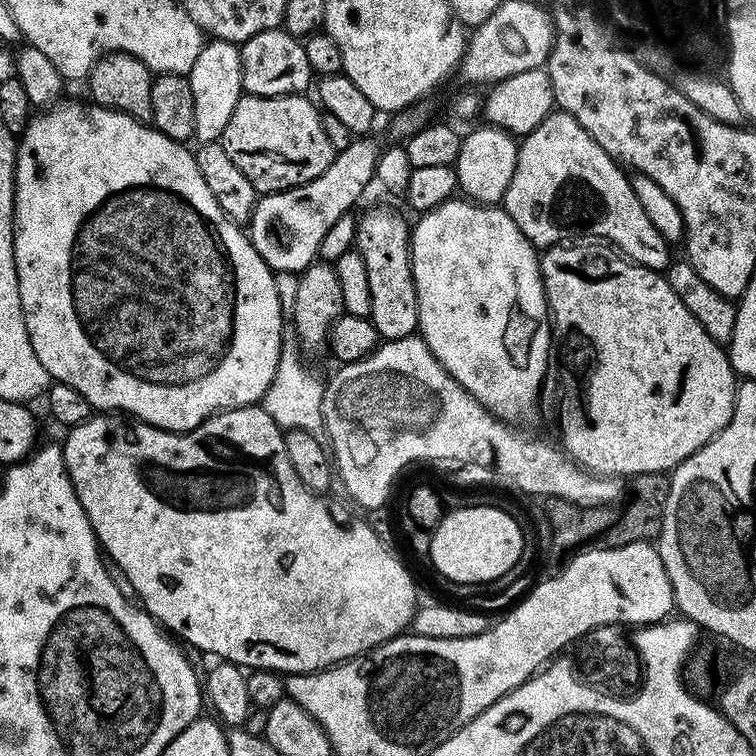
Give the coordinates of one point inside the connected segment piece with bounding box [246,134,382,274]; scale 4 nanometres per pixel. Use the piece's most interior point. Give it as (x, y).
(286, 228)

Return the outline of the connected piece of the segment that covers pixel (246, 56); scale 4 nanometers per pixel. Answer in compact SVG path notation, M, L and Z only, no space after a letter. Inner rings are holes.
M283 27L271 28L265 32L254 34L254 38L239 45L240 61L242 62L242 86L250 96L295 96L307 93L308 87L313 87L314 73L310 61L306 59L306 50L297 37L285 32Z

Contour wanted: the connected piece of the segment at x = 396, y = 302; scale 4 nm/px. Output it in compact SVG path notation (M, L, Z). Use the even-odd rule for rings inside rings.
M376 208L363 217L359 217L356 226L355 251L362 254L362 262L366 262L366 275L370 277L370 298L372 299L372 315L370 317L377 333L384 340L397 340L403 336L411 336L417 331L418 310L416 309L416 287L412 277L412 249L410 247L409 221L399 220L392 212L384 208Z

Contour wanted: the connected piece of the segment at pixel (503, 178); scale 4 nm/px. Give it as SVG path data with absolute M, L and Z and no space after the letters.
M485 123L483 127L463 133L454 165L456 187L469 201L485 206L496 206L503 201L510 186L510 178L514 178L514 166L518 162L520 145L517 137L506 130L495 128L490 123Z

